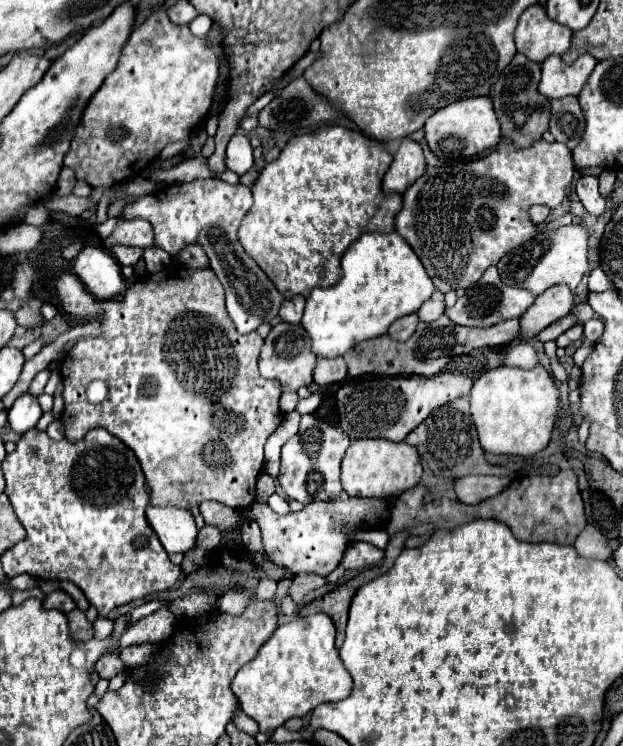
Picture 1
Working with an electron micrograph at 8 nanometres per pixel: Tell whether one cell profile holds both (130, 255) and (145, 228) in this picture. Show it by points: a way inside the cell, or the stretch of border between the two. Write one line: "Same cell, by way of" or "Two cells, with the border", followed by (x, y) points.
Two cells, with the border (111, 251), (111, 247), (114, 244), (137, 246), (143, 249)

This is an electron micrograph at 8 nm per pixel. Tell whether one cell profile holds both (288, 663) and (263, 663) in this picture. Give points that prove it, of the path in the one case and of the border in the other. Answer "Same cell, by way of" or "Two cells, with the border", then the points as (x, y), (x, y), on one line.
Same cell, by way of (264, 668)

